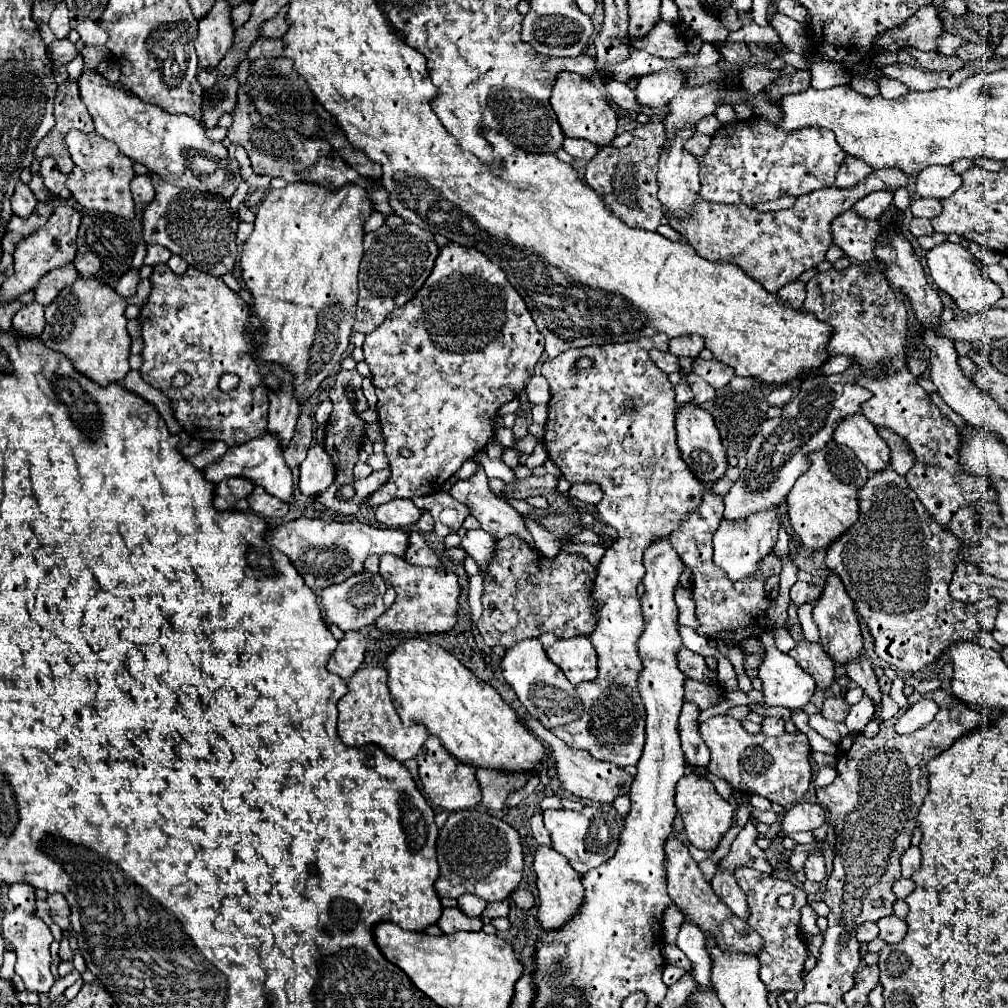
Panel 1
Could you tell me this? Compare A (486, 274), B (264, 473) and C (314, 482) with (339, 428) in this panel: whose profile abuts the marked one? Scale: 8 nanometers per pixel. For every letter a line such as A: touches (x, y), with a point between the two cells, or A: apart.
A: touches (373, 492)
B: apart
C: touches (332, 464)

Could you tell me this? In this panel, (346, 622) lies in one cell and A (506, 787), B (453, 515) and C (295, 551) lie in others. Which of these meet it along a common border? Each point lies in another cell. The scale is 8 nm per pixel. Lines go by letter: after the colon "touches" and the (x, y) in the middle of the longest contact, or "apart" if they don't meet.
A: apart
B: apart
C: touches (341, 581)

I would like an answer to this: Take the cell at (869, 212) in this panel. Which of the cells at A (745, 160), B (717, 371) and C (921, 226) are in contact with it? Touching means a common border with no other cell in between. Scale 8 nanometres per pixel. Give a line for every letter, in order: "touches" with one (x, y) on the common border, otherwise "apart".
A: apart
B: apart
C: apart

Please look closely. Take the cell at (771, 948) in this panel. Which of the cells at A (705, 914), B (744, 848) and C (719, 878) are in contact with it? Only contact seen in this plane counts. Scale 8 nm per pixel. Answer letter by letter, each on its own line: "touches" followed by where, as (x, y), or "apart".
A: touches (757, 933)
B: touches (754, 868)
C: touches (743, 893)

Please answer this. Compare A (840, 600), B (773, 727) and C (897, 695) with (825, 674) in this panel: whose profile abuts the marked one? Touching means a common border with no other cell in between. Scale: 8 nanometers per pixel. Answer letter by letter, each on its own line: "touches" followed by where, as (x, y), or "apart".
A: touches (827, 653)
B: apart
C: apart

